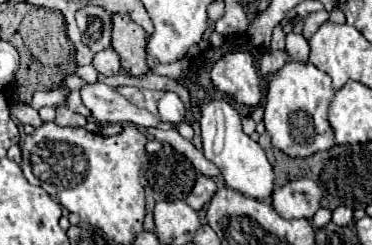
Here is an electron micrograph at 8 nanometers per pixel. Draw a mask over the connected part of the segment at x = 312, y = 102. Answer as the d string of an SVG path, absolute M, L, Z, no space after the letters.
M287 62L279 74L267 82L269 94L265 102L265 128L271 134L271 142L289 158L307 158L315 152L335 146L333 128L327 120L329 104L335 96L331 78L319 72L311 62Z

